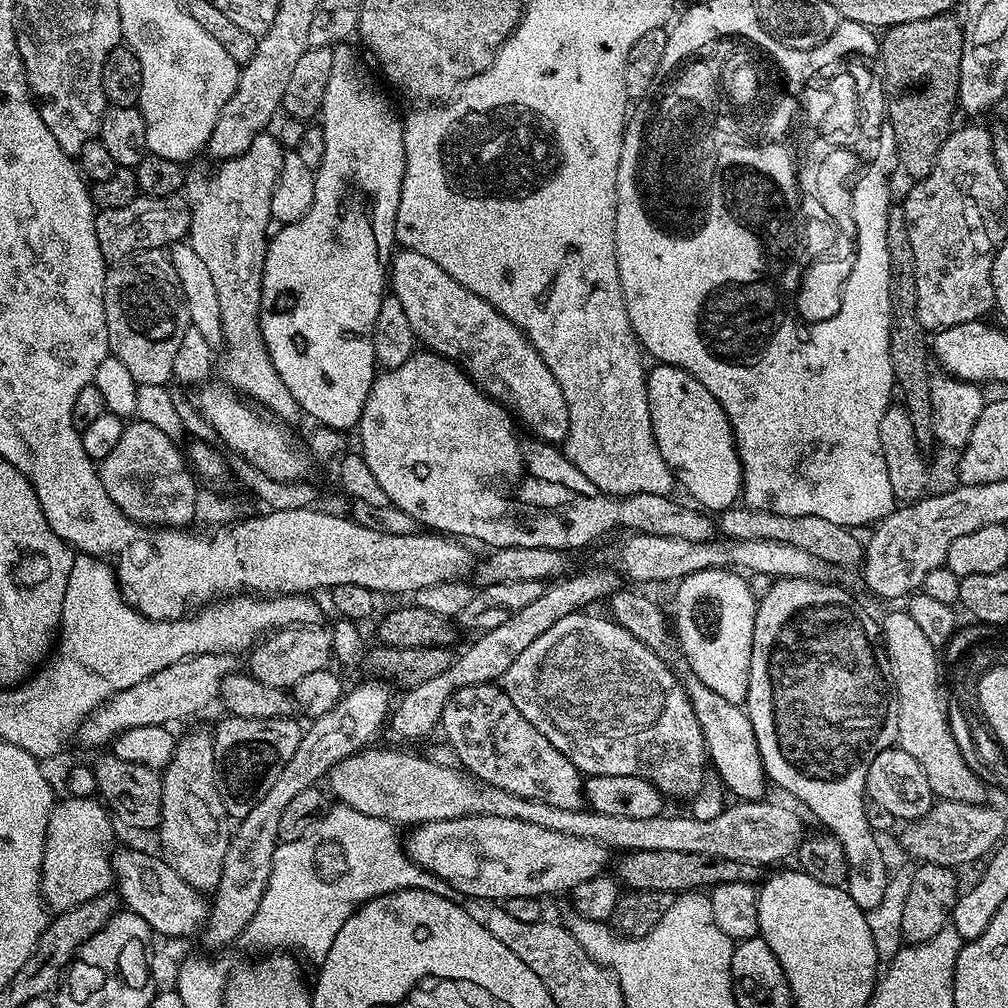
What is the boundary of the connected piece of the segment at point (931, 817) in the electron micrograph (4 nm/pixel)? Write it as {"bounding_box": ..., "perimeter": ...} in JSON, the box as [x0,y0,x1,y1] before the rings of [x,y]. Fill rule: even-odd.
{"bounding_box":[904,800,1005,870],"perimeter":[[[953,800],[933,803],[925,816],[905,827],[908,828],[904,832],[905,850],[916,862],[937,864],[953,870],[959,869],[959,864],[983,861],[1005,839],[1003,814],[996,808],[988,807],[987,803],[967,804]]]}

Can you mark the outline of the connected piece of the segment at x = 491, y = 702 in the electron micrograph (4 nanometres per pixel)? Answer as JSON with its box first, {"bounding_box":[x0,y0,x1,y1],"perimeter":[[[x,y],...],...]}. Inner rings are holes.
{"bounding_box":[440,684,585,810],"perimeter":[[[468,684],[464,688],[456,689],[448,697],[446,706],[442,710],[440,728],[448,739],[449,746],[456,751],[456,756],[460,759],[459,767],[467,775],[479,780],[481,784],[489,784],[498,790],[506,790],[506,794],[518,794],[518,798],[546,802],[558,810],[585,807],[584,780],[582,774],[574,766],[574,762],[570,762],[570,758],[566,758],[562,750],[554,747],[550,738],[542,734],[542,730],[530,726],[530,722],[522,718],[518,706],[510,702],[503,687],[496,684]]]}

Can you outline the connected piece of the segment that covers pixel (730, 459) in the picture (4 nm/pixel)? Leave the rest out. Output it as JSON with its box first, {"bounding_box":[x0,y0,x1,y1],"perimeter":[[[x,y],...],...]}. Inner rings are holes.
{"bounding_box":[647,363,744,514],"perimeter":[[[662,363],[655,367],[653,372],[651,369],[647,373],[647,378],[650,422],[658,450],[679,487],[681,484],[701,509],[720,514],[741,499],[744,482],[726,410],[722,410],[718,398],[686,370]]]}

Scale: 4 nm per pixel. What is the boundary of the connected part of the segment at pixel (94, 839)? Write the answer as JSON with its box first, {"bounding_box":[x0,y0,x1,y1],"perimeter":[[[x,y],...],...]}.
{"bounding_box":[40,796,113,913],"perimeter":[[[68,796],[61,804],[60,801],[53,803],[40,875],[41,897],[53,913],[82,906],[82,902],[90,902],[90,898],[101,896],[113,887],[112,824],[109,809],[99,799]]]}

